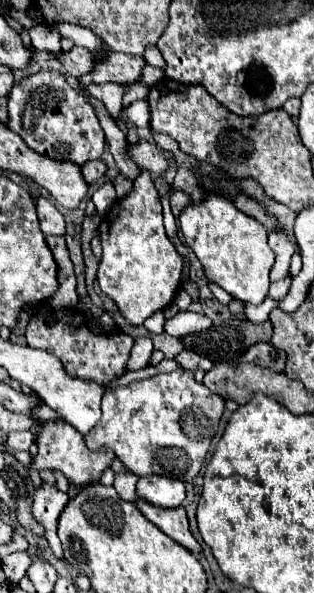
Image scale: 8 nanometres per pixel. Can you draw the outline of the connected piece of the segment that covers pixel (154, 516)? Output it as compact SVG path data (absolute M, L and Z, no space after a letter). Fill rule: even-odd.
M138 496L134 500L134 504L138 506L138 510L150 522L154 522L164 534L168 534L170 538L174 538L178 544L182 544L190 552L200 552L202 550L200 544L196 542L196 538L190 532L188 518L186 518L186 510L182 506L178 506L178 508L160 508L160 506L152 506L152 504L144 502Z

